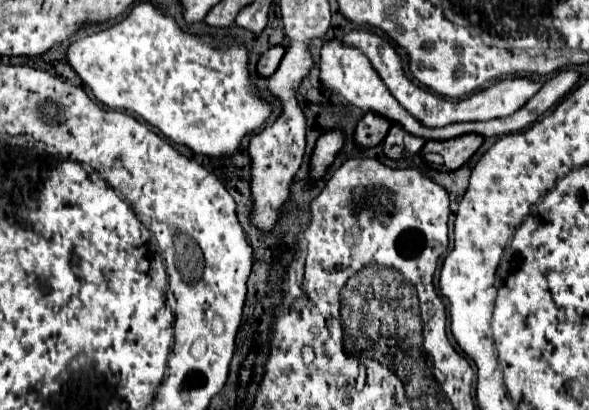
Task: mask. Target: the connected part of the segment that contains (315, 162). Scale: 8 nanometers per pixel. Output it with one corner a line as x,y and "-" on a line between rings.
328,130
326,134
322,134
318,138
314,154
312,154
312,168
310,168
310,176
314,180
324,176
326,168
332,164
338,150
342,148
342,144
344,144
344,136
340,130

